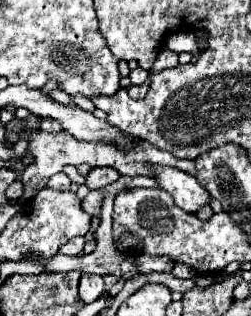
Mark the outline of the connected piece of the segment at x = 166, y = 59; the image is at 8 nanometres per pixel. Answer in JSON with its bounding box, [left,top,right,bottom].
[151,49,179,73]

